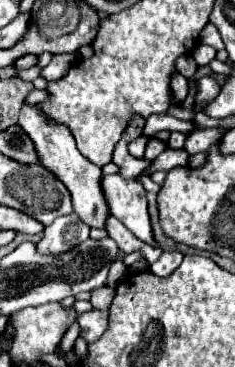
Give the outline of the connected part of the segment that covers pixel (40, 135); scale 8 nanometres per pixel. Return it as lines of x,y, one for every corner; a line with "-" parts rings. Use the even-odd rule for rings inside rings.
27,102
23,104
21,114
19,114
19,126
23,126
25,134
35,142
35,150
39,150
41,164
47,170
51,170
51,174
55,174
69,190
75,214
91,228
93,226
105,228
105,218
107,218
109,210
107,210
107,204
103,202
103,192
99,188
99,176
103,176
101,168
95,166
93,162
89,162
87,158
83,158
83,154
79,154
77,142
71,136
71,130
67,126
57,124
51,118
47,118
47,114
43,114
39,104
27,104

